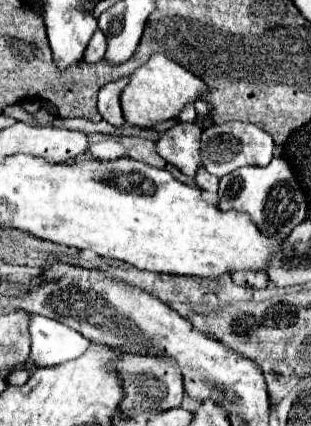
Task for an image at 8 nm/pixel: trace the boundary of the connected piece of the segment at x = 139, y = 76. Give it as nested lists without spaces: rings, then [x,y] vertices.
[[[154,53],[142,67],[138,67],[128,77],[128,85],[122,89],[120,103],[124,119],[134,127],[152,127],[154,123],[174,119],[180,115],[186,103],[196,101],[206,89],[208,87],[182,65],[168,59],[164,53]]]

